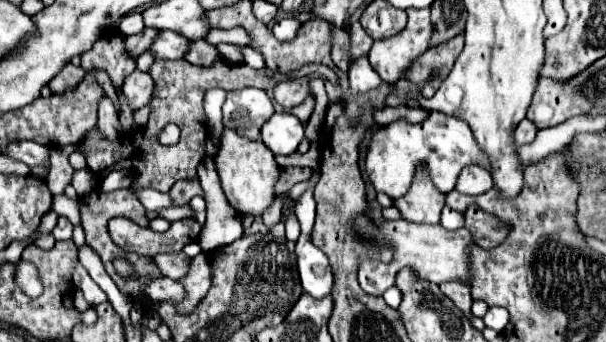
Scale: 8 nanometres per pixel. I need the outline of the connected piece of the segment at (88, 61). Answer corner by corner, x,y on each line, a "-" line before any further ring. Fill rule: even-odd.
115,34
109,38
99,38
93,44
93,50
81,54
81,66
99,66
105,68
113,80
113,86
119,90
125,74
135,68
137,58
133,58
125,48
125,38

